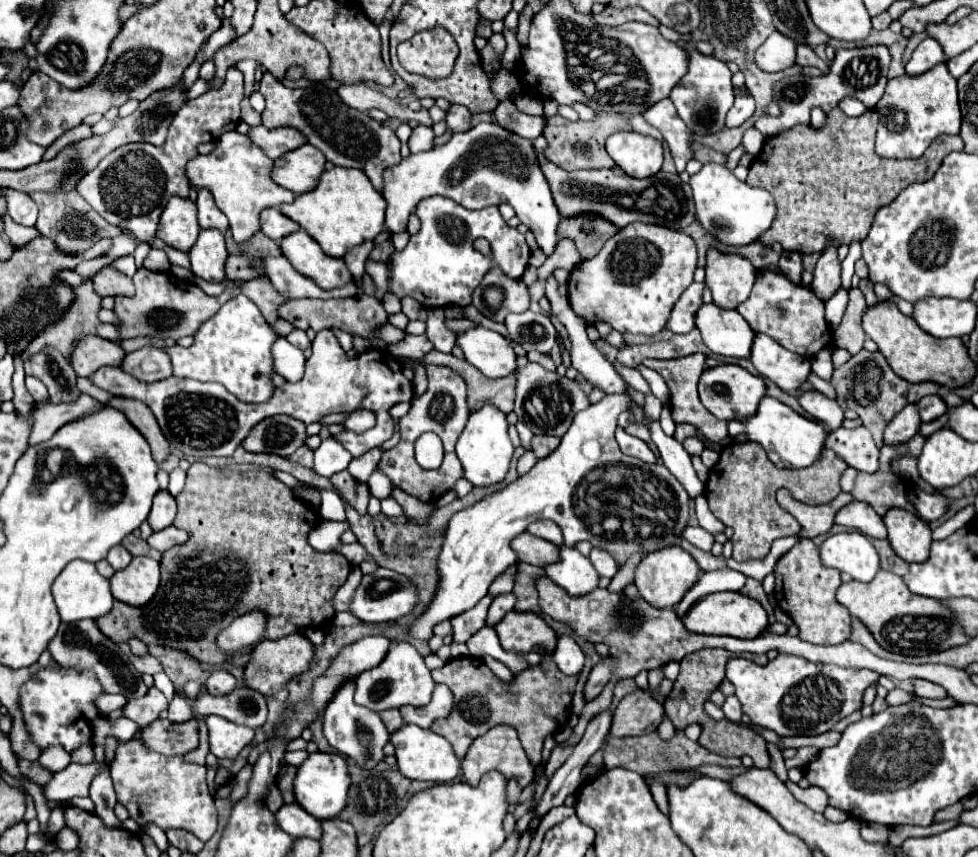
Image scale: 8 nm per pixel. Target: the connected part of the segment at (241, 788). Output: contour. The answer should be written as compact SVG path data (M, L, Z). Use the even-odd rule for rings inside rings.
M245 765L235 777L233 777L233 787L231 787L231 803L237 803L239 799L243 799L249 791L249 779L253 775L253 765Z

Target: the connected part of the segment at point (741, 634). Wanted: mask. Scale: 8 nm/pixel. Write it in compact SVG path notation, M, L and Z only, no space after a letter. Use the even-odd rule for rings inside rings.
M721 591L721 593L709 593L709 595L701 597L697 603L691 605L691 609L683 615L681 621L693 633L731 635L731 637L739 637L739 639L753 639L769 625L767 613L761 607L761 603L743 593L737 593L737 591Z

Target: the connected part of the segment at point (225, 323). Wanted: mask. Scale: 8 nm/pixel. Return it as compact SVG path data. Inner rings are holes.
M237 295L199 327L199 331L193 335L195 341L189 349L173 345L165 351L173 363L173 377L217 381L239 401L263 403L275 391L271 379L271 375L275 373L271 347L277 337L279 335L263 319L261 311L245 295Z

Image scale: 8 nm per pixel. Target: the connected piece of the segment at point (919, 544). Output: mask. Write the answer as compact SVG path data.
M891 509L883 521L889 531L889 543L901 559L907 563L923 563L929 559L933 539L931 527L923 519L905 509Z

